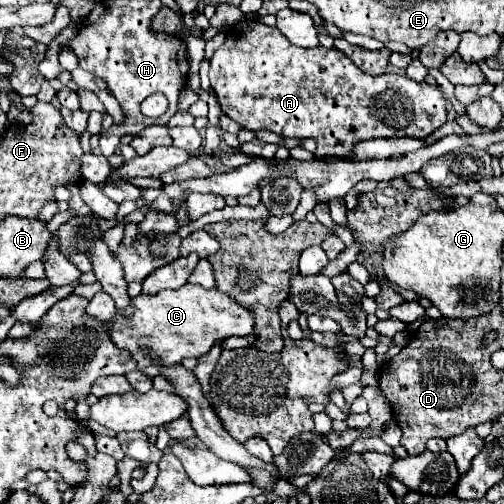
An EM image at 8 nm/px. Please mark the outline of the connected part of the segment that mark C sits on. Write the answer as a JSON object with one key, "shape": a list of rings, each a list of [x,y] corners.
{"shape":[[[183,285],[171,291],[159,291],[157,295],[139,295],[133,299],[135,313],[131,319],[123,319],[119,313],[109,323],[109,337],[121,349],[127,349],[139,363],[139,369],[151,361],[147,355],[159,357],[161,363],[181,363],[187,357],[201,357],[213,345],[231,335],[247,335],[253,331],[255,315],[245,305],[239,305],[233,297],[217,291],[203,289],[199,285]]]}

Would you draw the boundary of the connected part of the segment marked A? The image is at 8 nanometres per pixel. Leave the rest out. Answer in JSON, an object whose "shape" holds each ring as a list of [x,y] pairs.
{"shape":[[[243,19],[229,27],[225,43],[213,53],[209,69],[211,87],[227,117],[237,121],[243,129],[267,129],[281,137],[311,137],[317,143],[315,157],[339,155],[353,159],[351,151],[357,143],[375,137],[429,137],[447,121],[445,97],[437,85],[417,83],[405,75],[367,75],[345,53],[325,49],[321,45],[303,49],[291,45],[277,27],[259,23],[257,19]]]}

